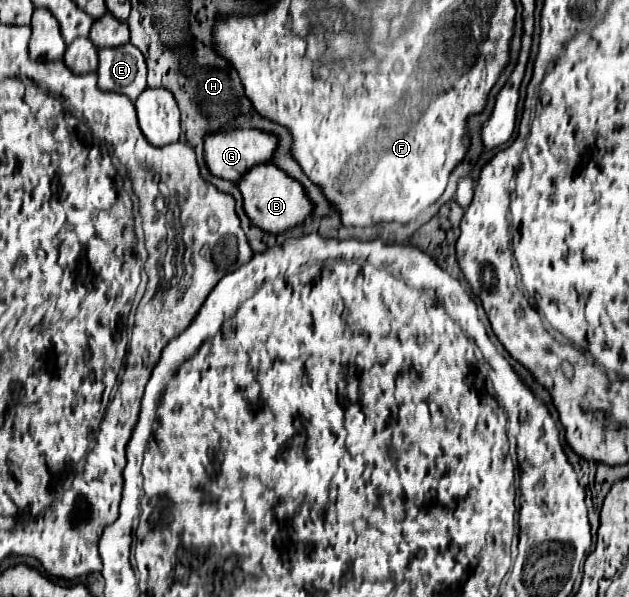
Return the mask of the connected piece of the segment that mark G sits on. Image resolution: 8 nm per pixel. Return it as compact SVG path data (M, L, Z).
M233 129L221 131L205 137L205 161L213 175L221 179L229 179L233 183L241 181L245 173L249 173L255 165L273 161L273 153L279 147L279 139L273 133L265 133L259 129Z

